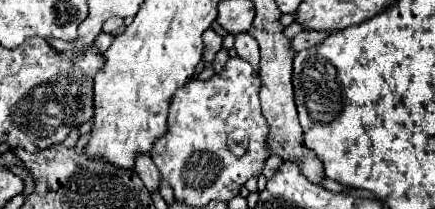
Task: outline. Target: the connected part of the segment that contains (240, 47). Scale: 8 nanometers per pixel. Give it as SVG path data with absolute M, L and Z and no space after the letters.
M247 31L235 35L235 51L251 65L259 65L259 45L255 43L255 37L251 37Z

